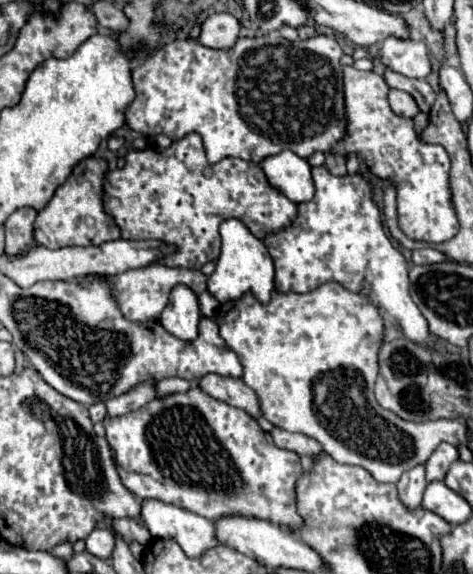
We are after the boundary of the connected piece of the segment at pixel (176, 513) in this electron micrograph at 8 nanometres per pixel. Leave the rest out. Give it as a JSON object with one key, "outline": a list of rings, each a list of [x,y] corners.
{"outline":[[[143,500],[141,502],[141,524],[151,532],[153,538],[173,538],[183,548],[183,552],[191,558],[197,558],[207,548],[213,548],[219,544],[215,538],[215,528],[213,528],[211,520],[197,516],[185,508],[165,504],[161,500]]]}

